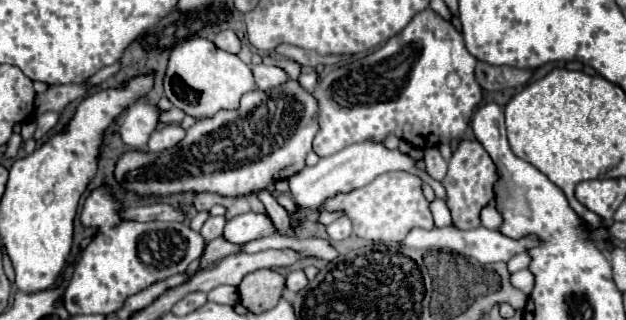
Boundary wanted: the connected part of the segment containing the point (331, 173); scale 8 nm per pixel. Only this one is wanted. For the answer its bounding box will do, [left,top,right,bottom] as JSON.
[289,141,425,219]

